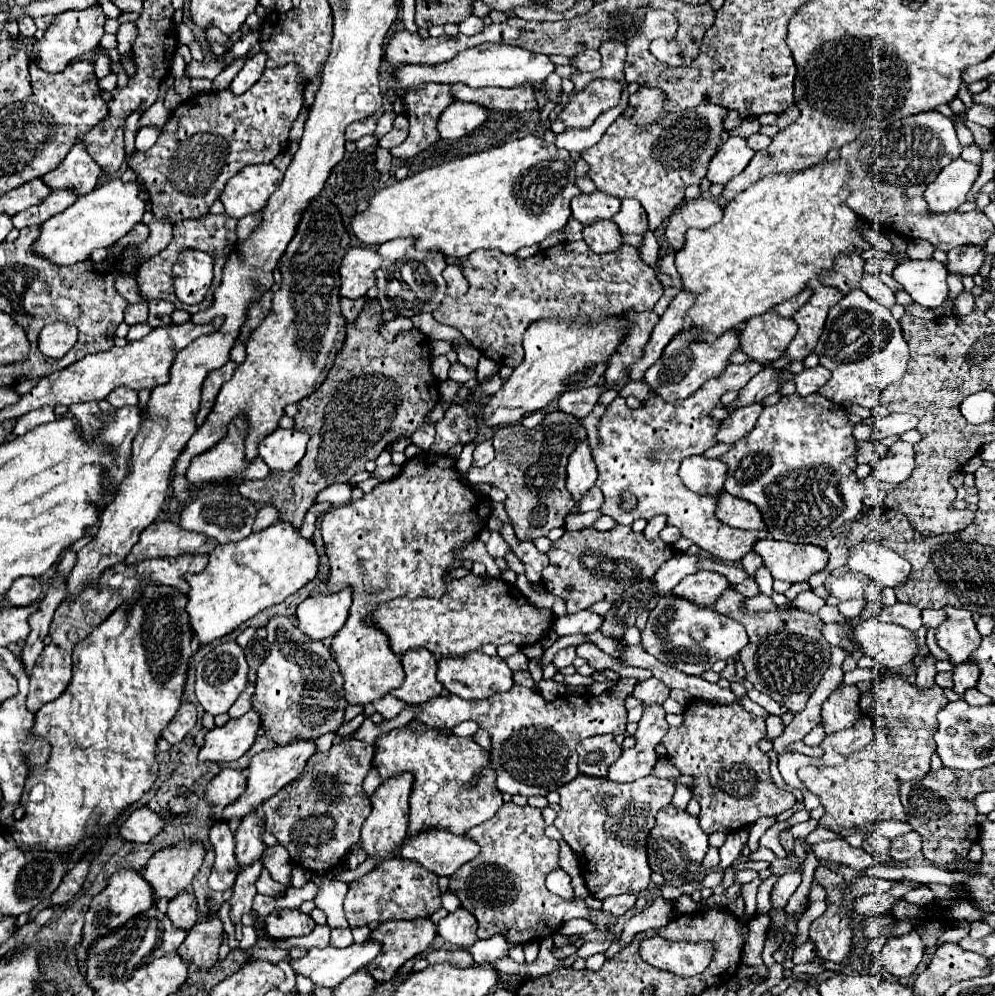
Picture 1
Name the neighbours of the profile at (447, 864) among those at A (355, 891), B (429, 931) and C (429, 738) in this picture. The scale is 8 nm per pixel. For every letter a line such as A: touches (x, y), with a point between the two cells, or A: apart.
A: touches (420, 864)
B: apart
C: touches (441, 827)

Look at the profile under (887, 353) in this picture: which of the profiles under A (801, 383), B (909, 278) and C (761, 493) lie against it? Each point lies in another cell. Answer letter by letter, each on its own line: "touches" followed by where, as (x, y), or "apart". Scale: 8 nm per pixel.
A: touches (829, 376)
B: apart
C: touches (829, 400)

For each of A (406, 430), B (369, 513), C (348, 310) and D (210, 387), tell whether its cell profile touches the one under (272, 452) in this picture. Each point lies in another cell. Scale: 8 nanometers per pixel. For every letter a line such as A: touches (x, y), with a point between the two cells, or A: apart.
A: touches (305, 446)
B: apart
C: apart
D: apart

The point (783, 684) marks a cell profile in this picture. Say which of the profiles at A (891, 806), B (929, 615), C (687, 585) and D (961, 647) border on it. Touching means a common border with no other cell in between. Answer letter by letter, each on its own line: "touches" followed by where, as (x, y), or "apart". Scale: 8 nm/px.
A: apart
B: apart
C: touches (720, 595)
D: apart

